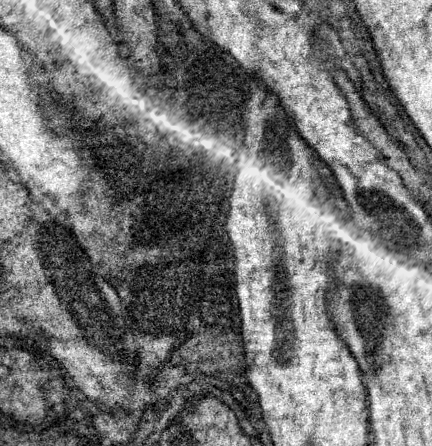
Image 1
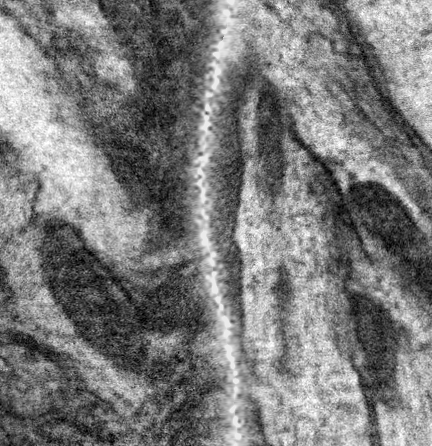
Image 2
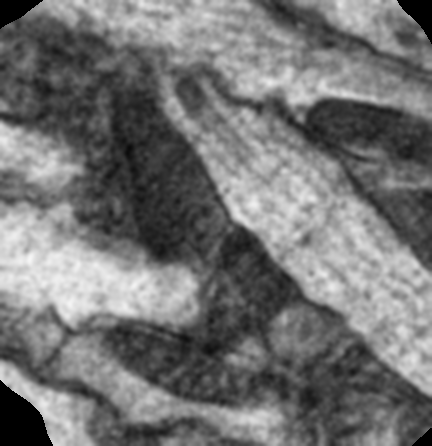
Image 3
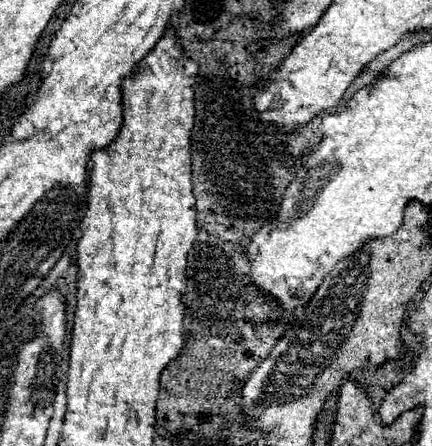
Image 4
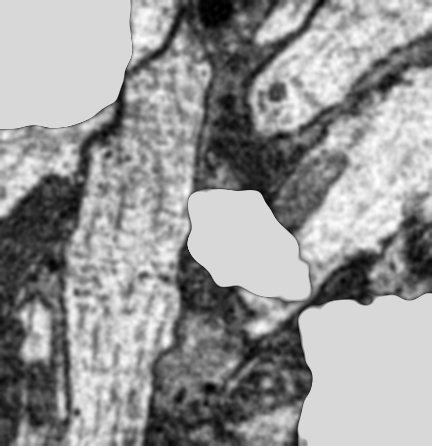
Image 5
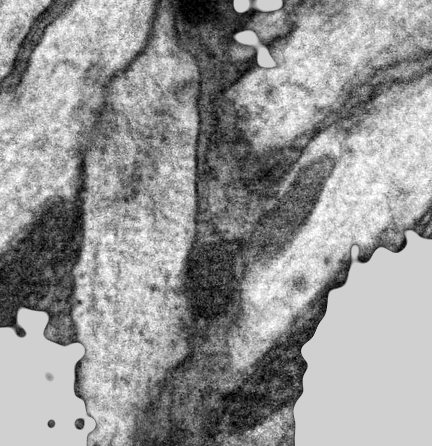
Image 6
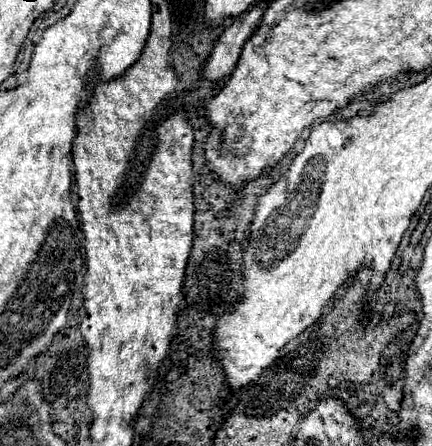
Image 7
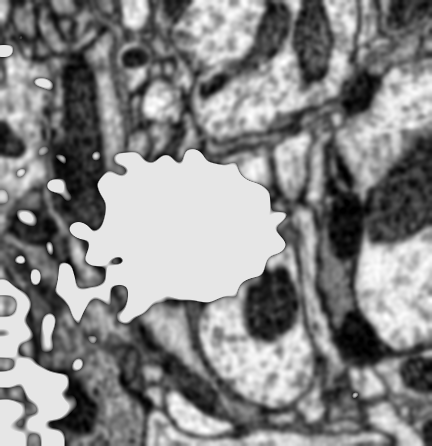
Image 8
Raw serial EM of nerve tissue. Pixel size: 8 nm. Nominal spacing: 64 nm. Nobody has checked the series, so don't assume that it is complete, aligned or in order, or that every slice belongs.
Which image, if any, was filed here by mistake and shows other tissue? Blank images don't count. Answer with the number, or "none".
8

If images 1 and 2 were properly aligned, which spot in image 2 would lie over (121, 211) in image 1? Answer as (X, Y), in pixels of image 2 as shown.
(137, 217)

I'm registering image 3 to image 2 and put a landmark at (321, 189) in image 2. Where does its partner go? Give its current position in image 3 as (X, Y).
(283, 133)

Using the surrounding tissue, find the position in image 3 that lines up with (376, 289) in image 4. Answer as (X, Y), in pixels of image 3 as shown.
(124, 369)

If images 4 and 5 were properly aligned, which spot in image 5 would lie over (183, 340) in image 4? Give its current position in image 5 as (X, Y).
(178, 329)

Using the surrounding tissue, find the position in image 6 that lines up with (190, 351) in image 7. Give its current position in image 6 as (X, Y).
(185, 352)

